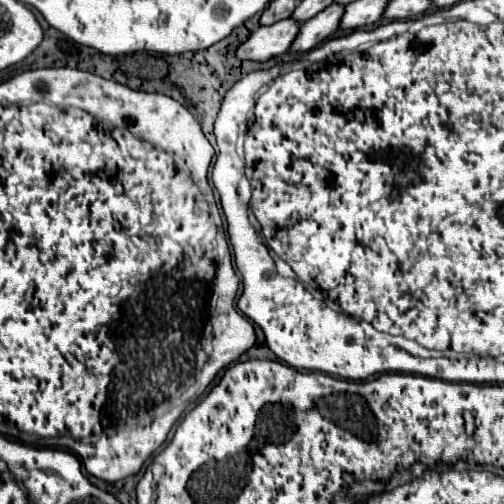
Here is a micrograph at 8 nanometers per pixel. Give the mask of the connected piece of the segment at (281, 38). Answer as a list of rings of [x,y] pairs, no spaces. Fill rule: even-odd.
[[[283,19],[269,27],[259,27],[251,37],[239,45],[235,57],[241,61],[269,61],[289,51],[293,39],[297,37],[299,23],[293,19]]]

